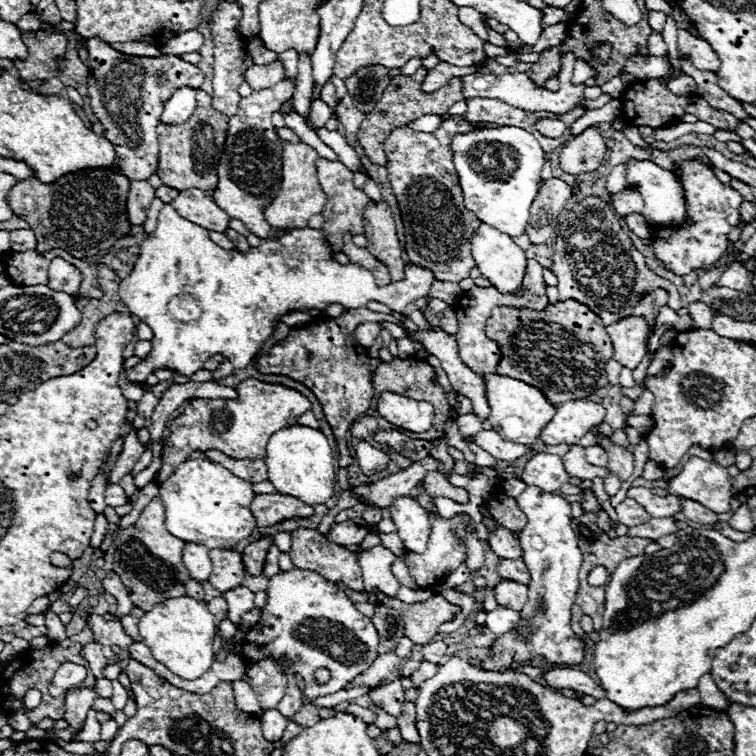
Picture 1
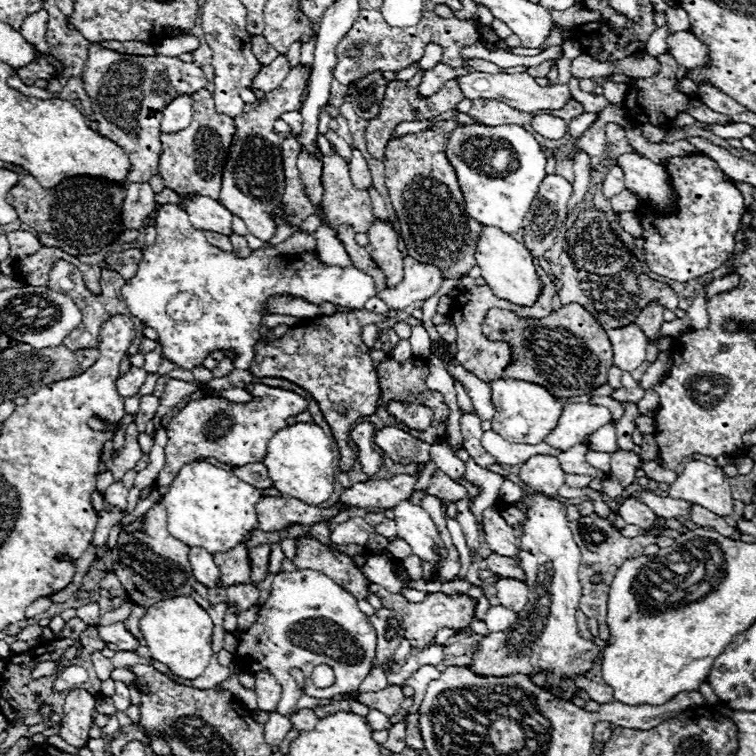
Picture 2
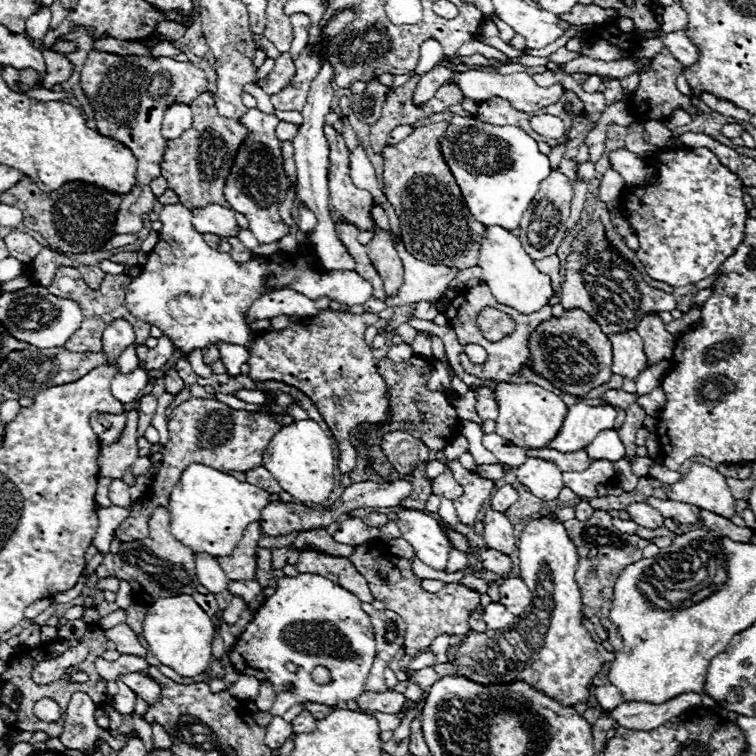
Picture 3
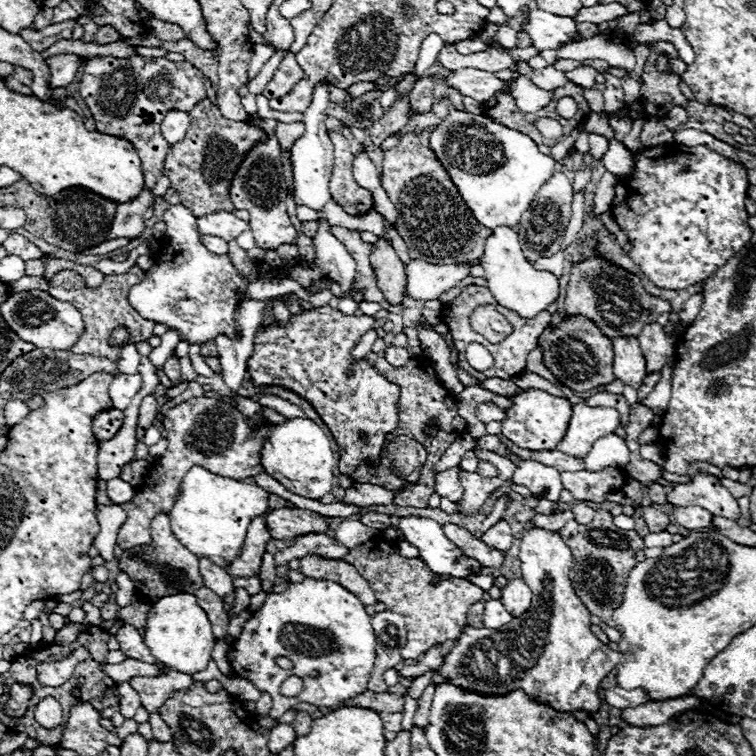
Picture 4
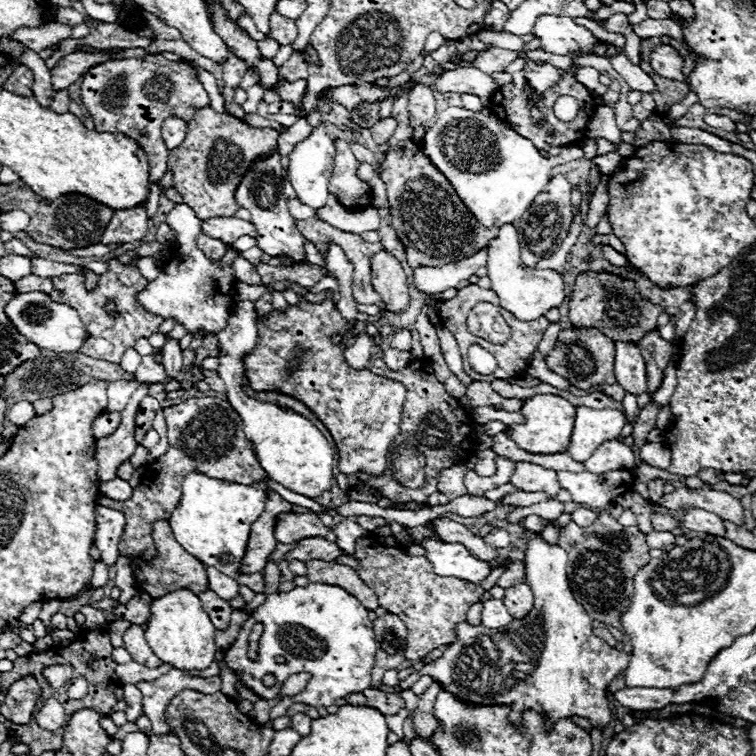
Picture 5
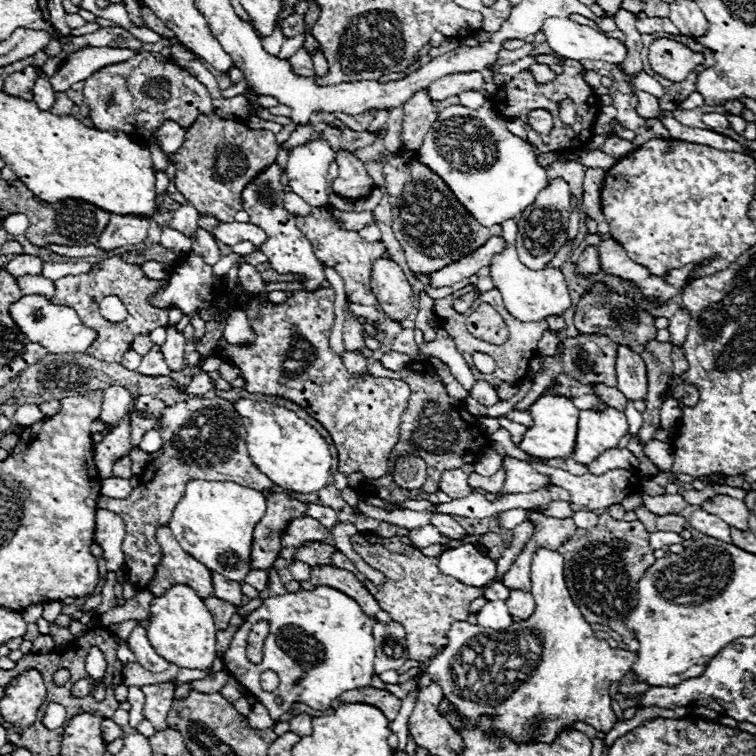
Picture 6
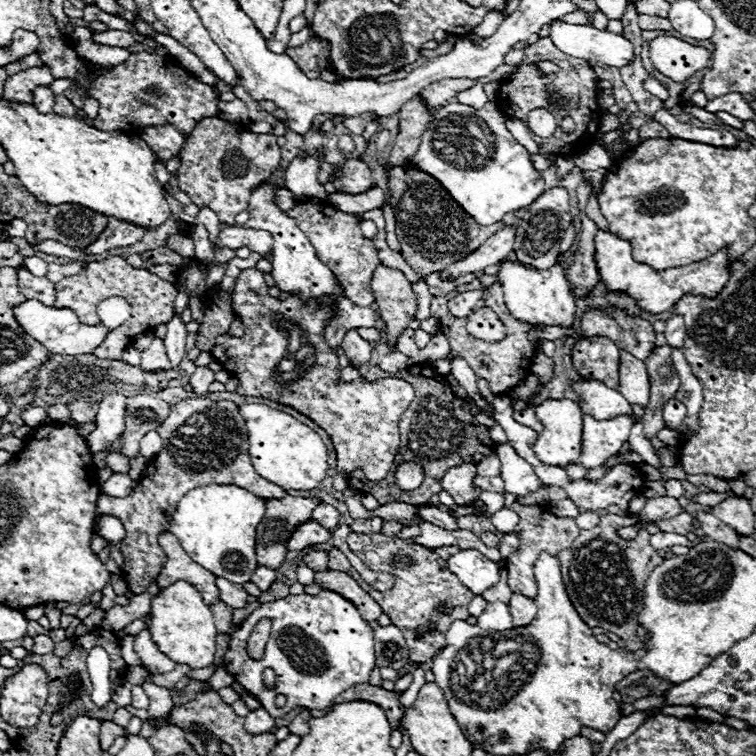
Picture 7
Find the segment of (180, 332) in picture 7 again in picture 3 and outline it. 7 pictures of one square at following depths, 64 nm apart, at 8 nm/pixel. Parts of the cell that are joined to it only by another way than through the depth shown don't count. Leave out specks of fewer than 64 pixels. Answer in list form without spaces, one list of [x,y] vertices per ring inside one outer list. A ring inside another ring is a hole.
[[[172,366],[170,370],[166,370],[166,378],[164,378],[164,384],[166,384],[166,392],[172,392],[172,394],[178,394],[186,384],[182,382],[182,378],[178,376],[178,370],[176,366]]]

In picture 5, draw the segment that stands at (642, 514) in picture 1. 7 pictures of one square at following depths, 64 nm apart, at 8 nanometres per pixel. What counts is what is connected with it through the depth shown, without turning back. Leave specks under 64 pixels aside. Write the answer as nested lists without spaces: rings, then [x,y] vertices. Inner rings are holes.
[[[654,512],[654,516],[652,516],[652,526],[654,526],[654,530],[674,530],[674,528],[678,528],[680,526],[680,522],[674,518],[674,516],[670,516],[670,514],[660,514],[660,512]]]

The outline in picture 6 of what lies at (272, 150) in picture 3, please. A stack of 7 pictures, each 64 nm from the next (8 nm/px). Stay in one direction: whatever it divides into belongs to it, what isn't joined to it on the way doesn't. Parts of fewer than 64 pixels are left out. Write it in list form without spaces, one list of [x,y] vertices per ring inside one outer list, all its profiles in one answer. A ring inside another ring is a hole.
[[[272,164],[266,172],[262,172],[256,180],[252,180],[244,192],[244,210],[250,214],[250,224],[260,226],[266,234],[268,234],[268,242],[262,246],[262,254],[268,256],[272,268],[278,274],[298,274],[304,280],[300,280],[298,284],[304,286],[304,290],[308,292],[316,292],[320,288],[320,284],[326,280],[324,276],[324,266],[322,262],[314,256],[312,252],[312,244],[306,240],[306,236],[296,228],[296,218],[282,208],[282,198],[284,198],[284,186],[280,182],[280,166]]]

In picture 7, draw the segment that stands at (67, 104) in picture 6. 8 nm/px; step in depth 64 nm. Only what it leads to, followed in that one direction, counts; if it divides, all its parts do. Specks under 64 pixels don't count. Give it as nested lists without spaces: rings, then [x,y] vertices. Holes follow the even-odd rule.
[[[58,94],[56,96],[56,104],[54,104],[54,114],[66,116],[66,118],[74,118],[76,116],[76,108],[74,108],[74,104],[66,96]]]

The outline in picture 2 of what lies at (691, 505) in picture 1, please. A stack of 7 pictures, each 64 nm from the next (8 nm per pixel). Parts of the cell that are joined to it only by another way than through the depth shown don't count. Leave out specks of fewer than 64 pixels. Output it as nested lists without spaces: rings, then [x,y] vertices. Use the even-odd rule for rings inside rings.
[[[692,506],[692,516],[690,520],[698,526],[706,526],[706,528],[712,528],[716,532],[720,532],[722,536],[728,536],[728,538],[734,538],[734,540],[740,540],[740,530],[736,530],[734,526],[726,524],[722,516],[716,516],[714,512],[702,508],[702,506]]]

